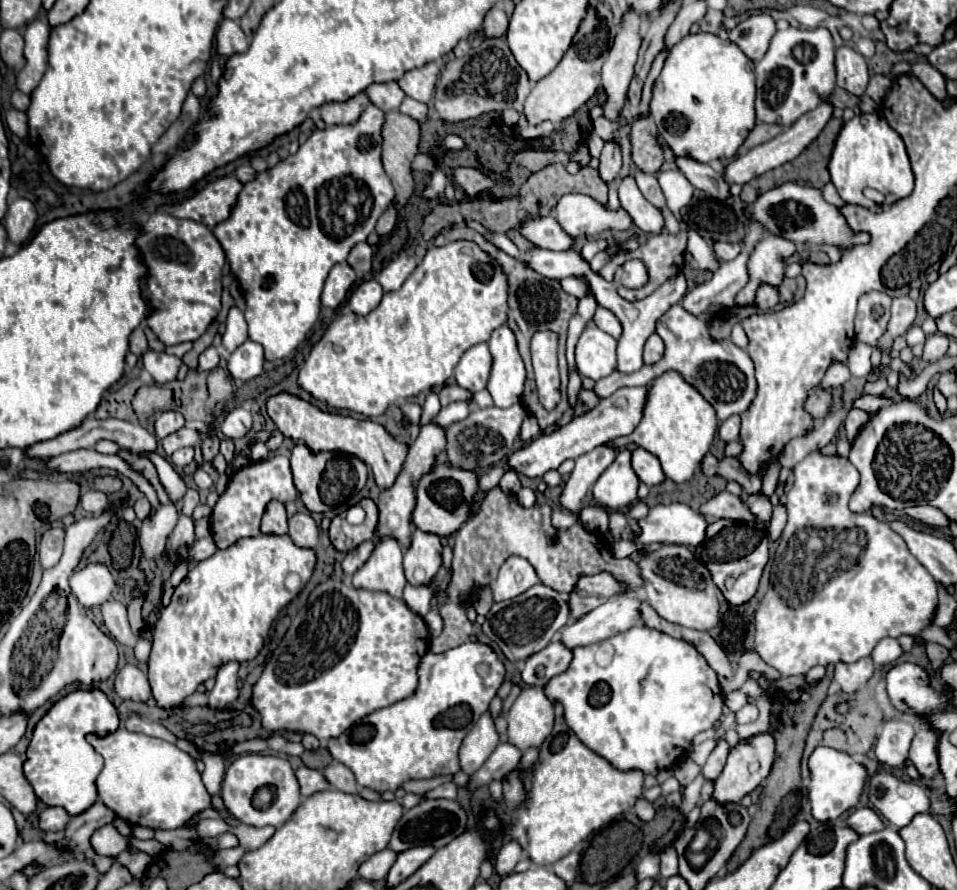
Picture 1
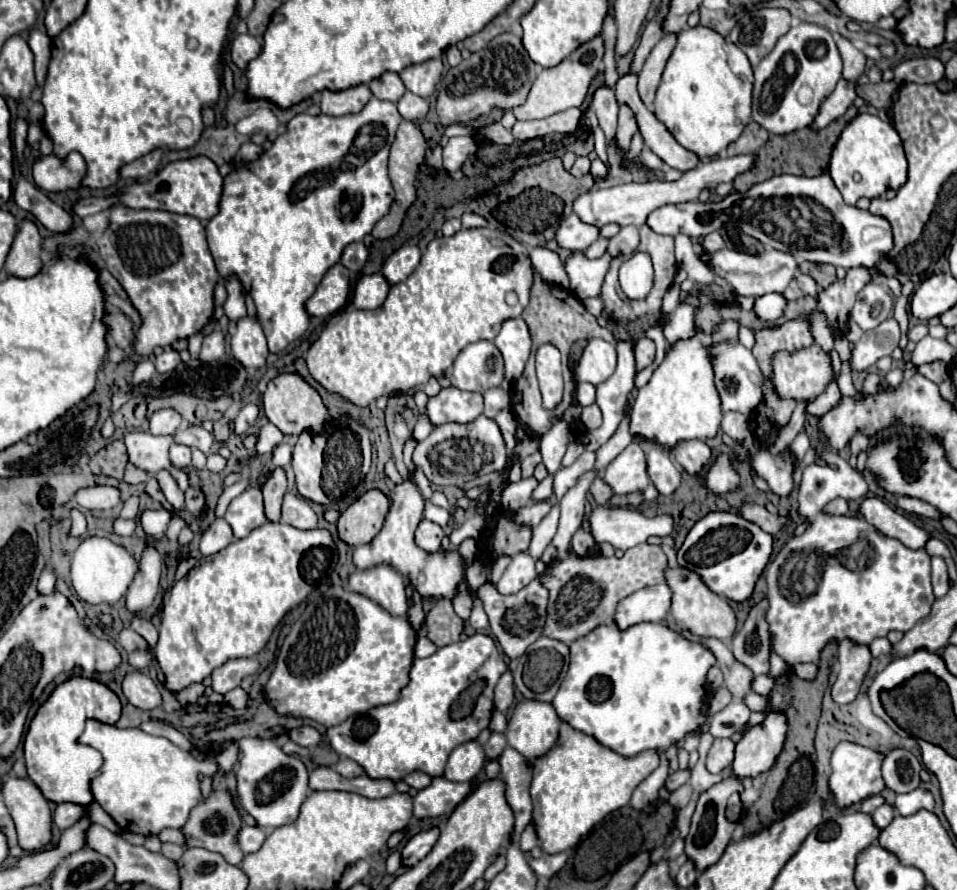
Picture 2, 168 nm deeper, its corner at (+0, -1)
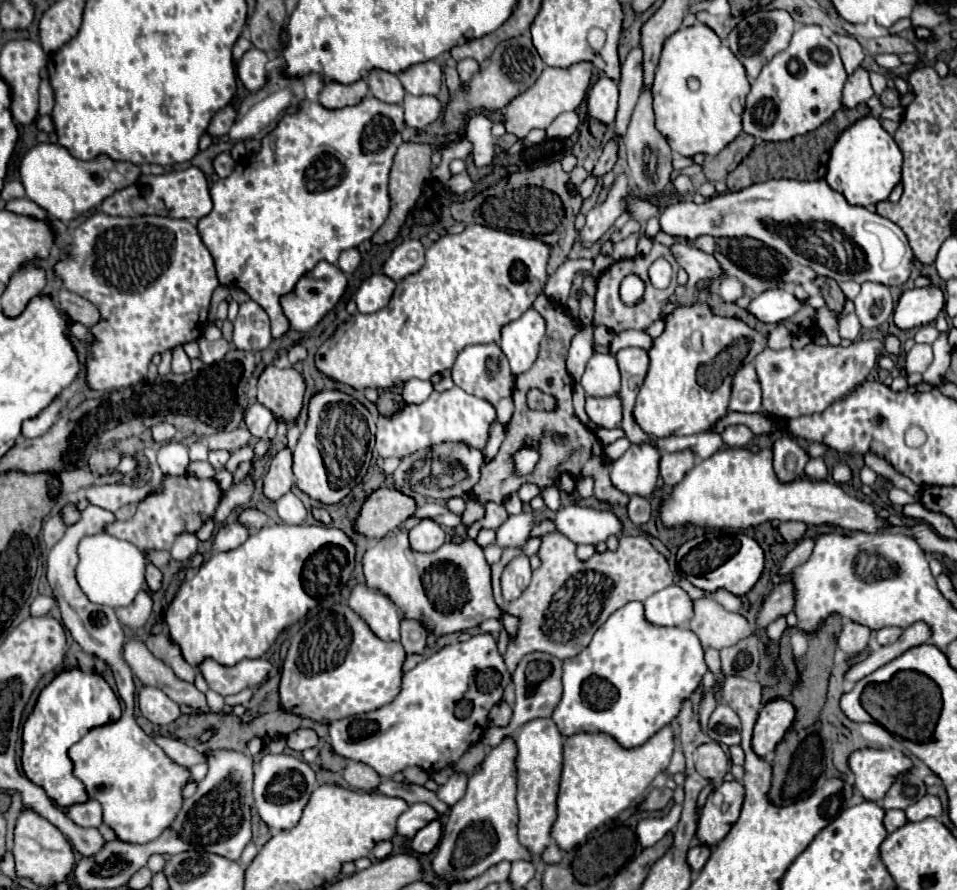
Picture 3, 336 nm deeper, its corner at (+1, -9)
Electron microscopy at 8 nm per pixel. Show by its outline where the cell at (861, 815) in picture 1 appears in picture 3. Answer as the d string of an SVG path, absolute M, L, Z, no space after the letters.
M886 810L886 816L884 816L884 826L888 832L894 832L898 828L902 828L906 824L906 814L904 810Z

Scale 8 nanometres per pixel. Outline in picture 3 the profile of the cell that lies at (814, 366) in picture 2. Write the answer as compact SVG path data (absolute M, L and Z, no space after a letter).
M856 340L850 346L818 346L806 344L804 348L766 348L756 360L758 380L762 384L762 408L768 414L798 418L804 414L822 412L832 402L844 398L858 384L866 380L874 368L878 356L882 354L882 340Z

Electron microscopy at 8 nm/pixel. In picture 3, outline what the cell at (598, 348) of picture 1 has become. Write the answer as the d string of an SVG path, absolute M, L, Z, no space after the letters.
M594 354L588 360L586 372L580 380L586 396L606 398L620 392L620 372L616 358L610 354Z

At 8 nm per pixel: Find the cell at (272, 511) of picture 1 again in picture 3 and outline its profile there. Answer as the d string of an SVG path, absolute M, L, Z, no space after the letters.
M282 448L270 464L270 470L264 478L264 494L270 500L278 500L284 496L294 484L294 474L292 474L292 452L290 448Z

